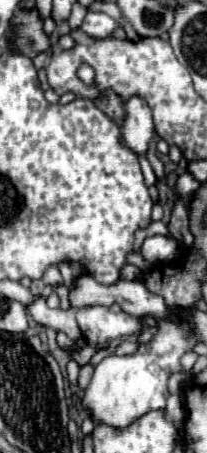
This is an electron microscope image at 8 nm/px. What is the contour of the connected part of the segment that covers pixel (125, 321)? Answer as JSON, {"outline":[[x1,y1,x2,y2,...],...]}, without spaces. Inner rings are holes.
{"outline":[[89,306,77,310,77,322,89,344,99,346,119,336,131,336,137,332,137,318,127,312,111,312,105,306]]}

